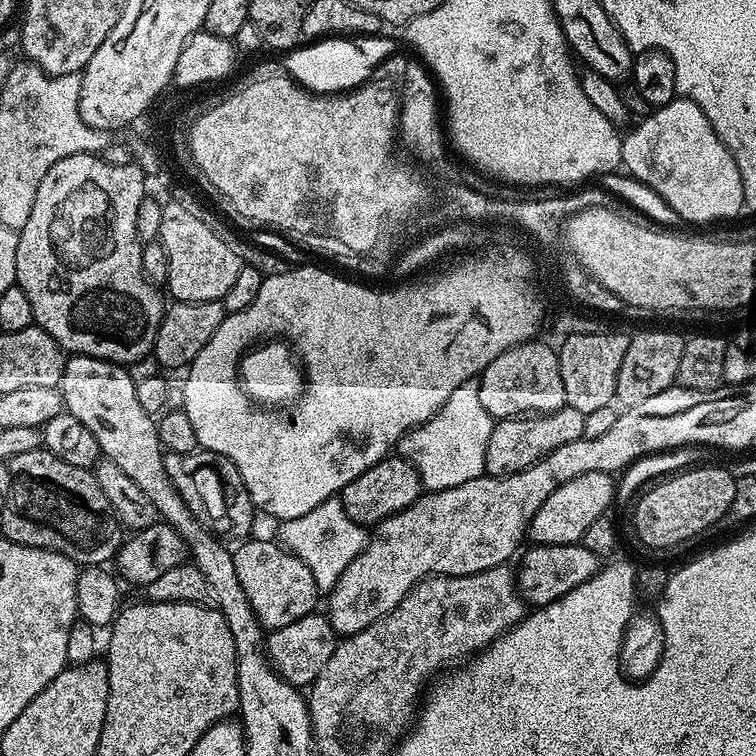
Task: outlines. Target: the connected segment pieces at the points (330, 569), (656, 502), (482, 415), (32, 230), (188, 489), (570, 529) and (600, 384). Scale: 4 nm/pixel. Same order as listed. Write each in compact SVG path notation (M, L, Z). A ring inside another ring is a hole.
M325 498L314 506L314 510L302 512L298 518L279 521L278 527L279 543L310 566L310 574L314 574L316 590L320 594L332 591L338 578L342 578L342 570L346 570L346 566L350 566L350 562L362 554L370 539L369 529L346 514L339 498Z
M695 466L669 475L653 483L635 501L632 524L637 538L646 547L672 548L675 544L684 544L723 521L726 510L730 510L730 502L734 502L737 477L724 468L712 467Z
M469 378L444 400L444 405L425 424L413 426L401 440L395 441L395 451L418 470L421 485L427 491L450 490L485 475L486 442L490 442L494 421L486 406L482 406L482 398L478 398L479 389L479 383Z
M91 152L62 158L42 178L34 210L30 210L30 218L19 233L16 284L30 298L35 327L50 334L65 353L131 366L152 351L166 300L161 289L144 276L142 266L142 242L136 227L140 207L146 199L144 188L146 177L139 164L108 164L100 154Z
M197 450L190 454L170 452L165 455L164 465L182 502L186 502L192 513L215 535L221 538L244 538L251 533L248 531L251 530L256 516L258 517L258 508L252 503L252 496L246 490L242 474L238 474L236 464L230 462L227 456L220 456L211 450Z
M591 472L590 474L578 474L578 478L570 478L570 482L562 482L542 506L538 506L538 514L528 527L527 539L533 545L542 546L566 546L567 544L579 544L586 534L586 526L594 522L594 518L605 515L616 499L617 481L613 473Z
M601 330L594 334L578 334L567 337L559 345L562 390L566 390L565 405L585 414L600 412L608 403L613 403L616 394L618 370L628 349L629 337L620 332Z

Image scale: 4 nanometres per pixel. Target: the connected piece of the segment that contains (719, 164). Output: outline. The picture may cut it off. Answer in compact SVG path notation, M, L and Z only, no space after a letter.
M677 96L671 102L653 109L632 132L621 139L620 156L623 169L638 181L648 185L663 198L684 222L712 222L734 217L745 207L744 187L738 164L714 134L709 119L694 101Z

